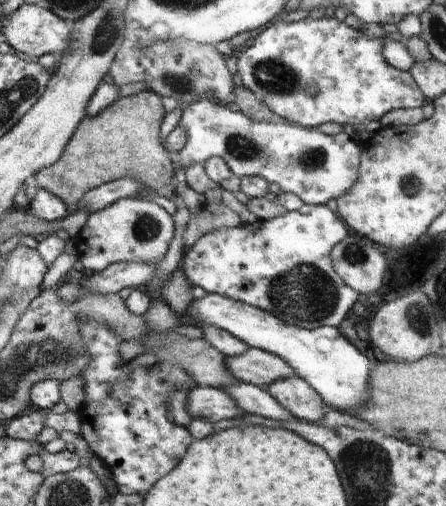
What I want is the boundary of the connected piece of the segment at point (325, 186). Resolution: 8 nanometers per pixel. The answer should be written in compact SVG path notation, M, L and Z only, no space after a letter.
M198 99L198 101L196 101L196 103L192 103L192 105L187 107L183 106L183 113L177 126L182 127L182 129L186 131L186 135L188 135L186 145L184 145L178 153L178 163L180 163L182 167L186 168L188 165L192 165L192 163L203 164L204 161L208 161L210 158L222 157L226 162L226 165L230 168L230 171L236 174L236 177L263 177L268 181L268 183L278 184L281 192L294 194L298 199L302 199L304 203L310 206L324 205L330 199L338 199L341 195L348 193L348 190L353 185L352 183L342 183L342 179L348 179L348 177L352 179L352 177L356 177L356 171L358 171L358 157L360 157L360 149L356 147L356 143L354 143L354 141L350 141L350 137L348 137L348 134L345 132L328 135L326 133L320 133L318 128L310 129L310 127L296 125L295 122L281 120L279 118L272 119L271 121L268 121L268 123L260 123L260 121L254 121L254 119L250 119L248 116L245 116L240 110L235 109L234 107L228 109L228 105L216 105L216 101L214 103L210 103L209 99Z

